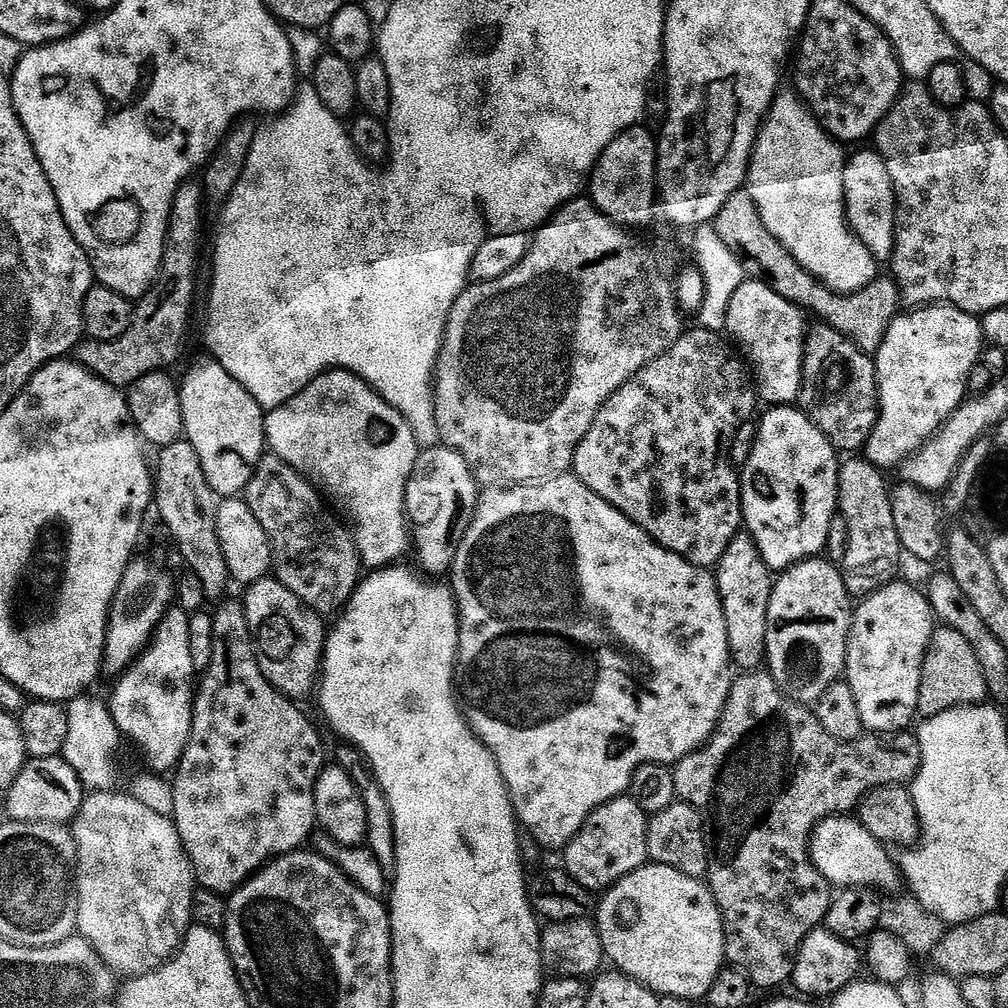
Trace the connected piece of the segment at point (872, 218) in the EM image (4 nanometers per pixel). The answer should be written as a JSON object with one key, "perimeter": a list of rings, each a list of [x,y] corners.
{"perimeter":[[[871,151],[856,152],[849,160],[847,157],[842,164],[846,178],[840,178],[840,182],[846,182],[843,201],[848,227],[867,246],[876,261],[884,262],[891,257],[895,243],[892,227],[896,223],[896,189],[892,187],[889,165],[884,165],[884,160],[880,157],[883,155],[879,151]]]}

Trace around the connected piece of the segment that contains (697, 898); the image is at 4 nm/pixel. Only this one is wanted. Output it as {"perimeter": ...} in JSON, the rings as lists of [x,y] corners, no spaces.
{"perimeter":[[[645,862],[629,876],[617,880],[601,896],[604,897],[601,900],[599,897],[594,920],[600,930],[605,957],[613,960],[619,971],[660,998],[677,996],[680,1000],[696,1000],[699,996],[700,999],[707,997],[722,969],[720,959],[723,961],[726,956],[724,920],[707,883],[700,881],[699,884],[694,877],[687,876],[684,870],[672,864]]]}

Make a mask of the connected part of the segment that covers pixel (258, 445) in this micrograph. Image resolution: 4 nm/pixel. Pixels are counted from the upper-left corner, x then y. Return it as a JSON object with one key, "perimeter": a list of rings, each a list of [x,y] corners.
{"perimeter":[[[205,358],[201,364],[190,365],[188,373],[184,376],[184,381],[179,381],[178,387],[180,409],[184,415],[184,436],[194,446],[194,450],[198,454],[198,462],[202,462],[204,472],[210,466],[210,462],[214,460],[214,456],[248,456],[253,462],[259,459],[266,448],[265,413],[259,402],[219,362]]]}

